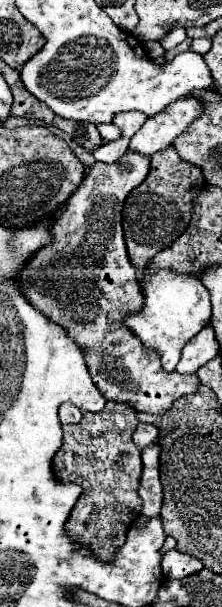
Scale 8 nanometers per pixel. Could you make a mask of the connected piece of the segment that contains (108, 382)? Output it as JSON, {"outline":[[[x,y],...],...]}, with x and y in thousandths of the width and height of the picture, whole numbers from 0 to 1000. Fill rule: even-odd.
{"outline":[[[568,252],[532,269],[432,269],[396,278],[378,301],[306,328],[234,371],[234,400],[126,427],[72,463],[126,499],[351,565],[396,614],[477,661],[739,684],[793,657],[883,647],[901,628],[883,618],[748,614],[721,601],[721,585],[667,575],[559,535],[559,519],[631,512],[649,489],[622,450],[568,420],[541,351],[568,321],[658,295],[667,275],[676,262],[658,255]]]}

